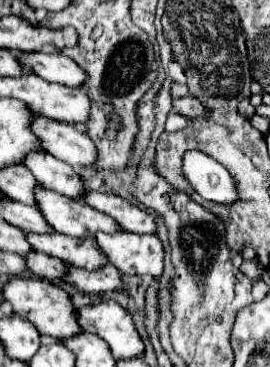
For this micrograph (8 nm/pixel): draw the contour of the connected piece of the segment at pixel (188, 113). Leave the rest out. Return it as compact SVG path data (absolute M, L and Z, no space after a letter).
M182 97L182 99L174 99L174 111L176 113L182 113L184 117L188 119L194 119L194 117L206 117L208 109L196 101L194 97Z

